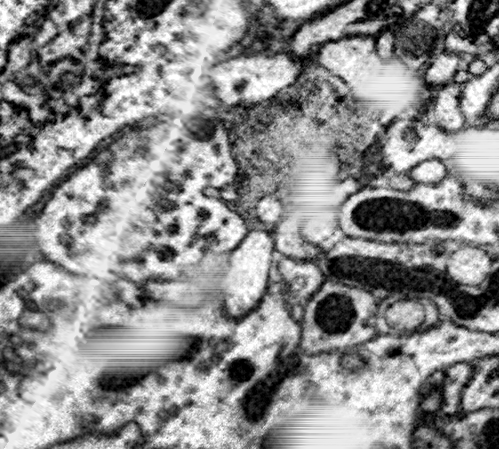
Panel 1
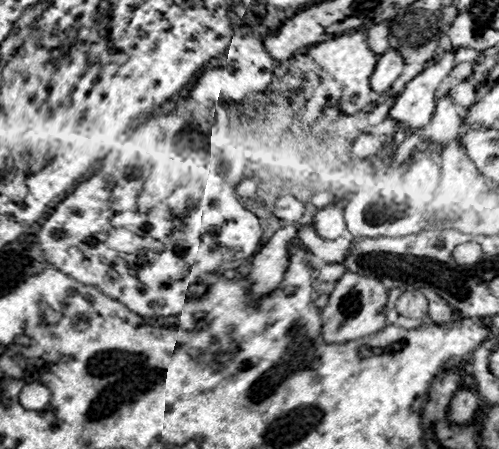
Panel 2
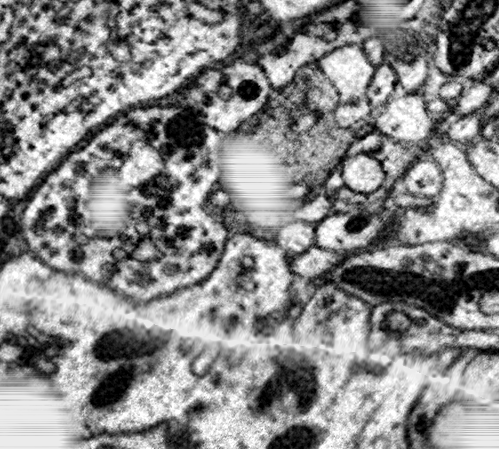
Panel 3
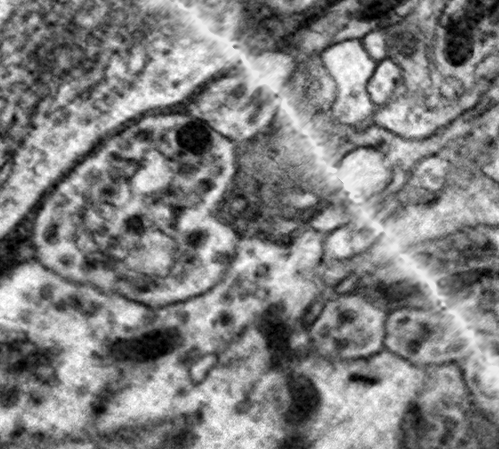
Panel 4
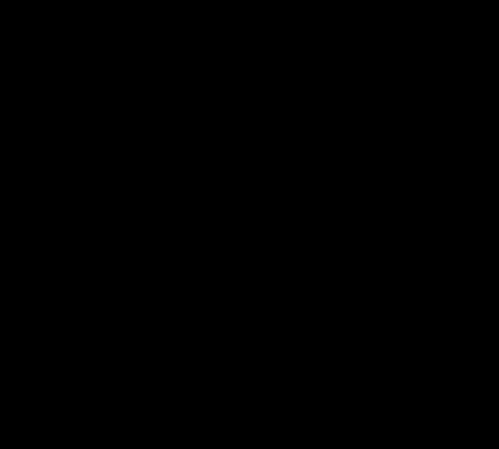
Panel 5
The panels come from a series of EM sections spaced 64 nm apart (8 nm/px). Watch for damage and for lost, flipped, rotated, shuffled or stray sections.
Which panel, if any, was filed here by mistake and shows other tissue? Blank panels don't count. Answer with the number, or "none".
none

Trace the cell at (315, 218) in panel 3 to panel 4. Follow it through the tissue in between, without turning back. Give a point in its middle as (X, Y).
(333, 217)

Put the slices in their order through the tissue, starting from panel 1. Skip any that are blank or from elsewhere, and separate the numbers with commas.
1, 2, 3, 4

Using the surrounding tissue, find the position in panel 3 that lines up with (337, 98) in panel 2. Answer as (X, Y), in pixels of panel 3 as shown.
(337, 105)

